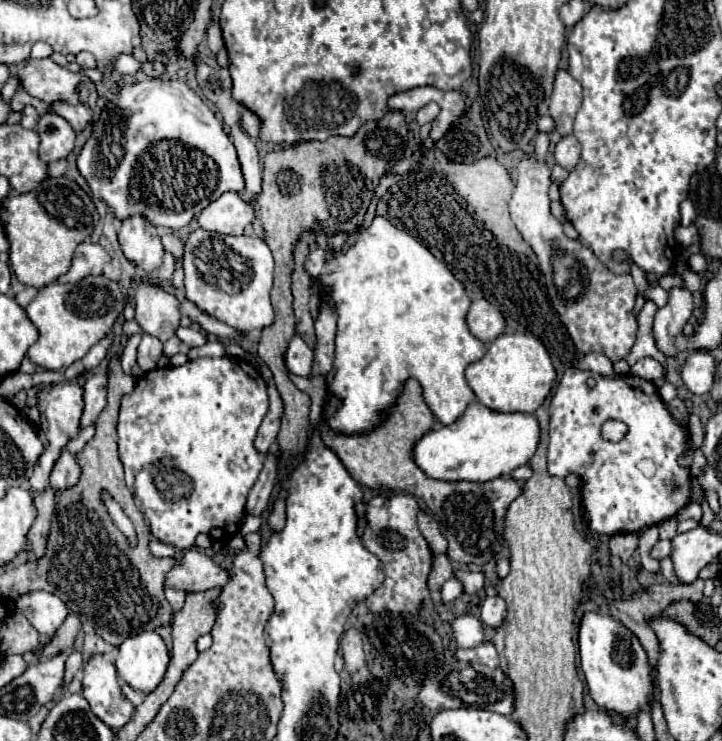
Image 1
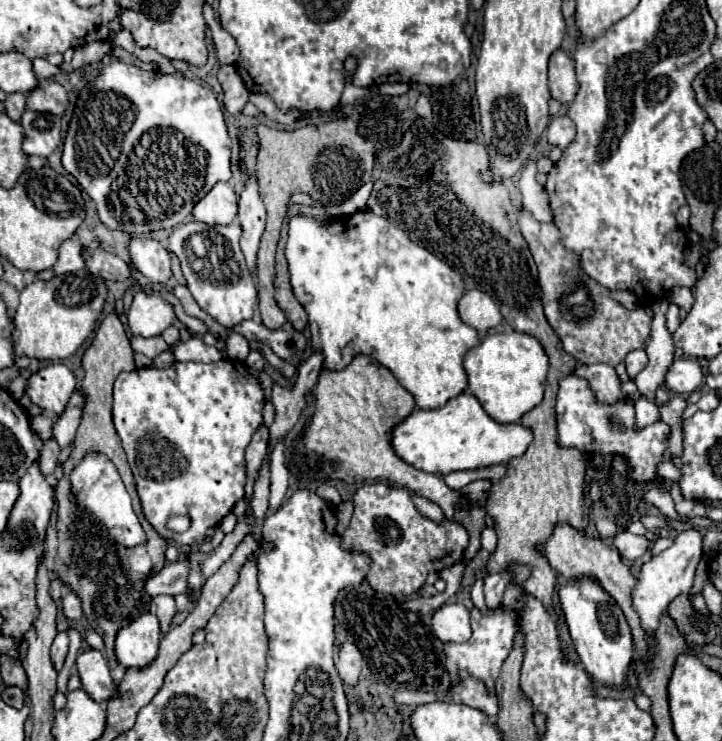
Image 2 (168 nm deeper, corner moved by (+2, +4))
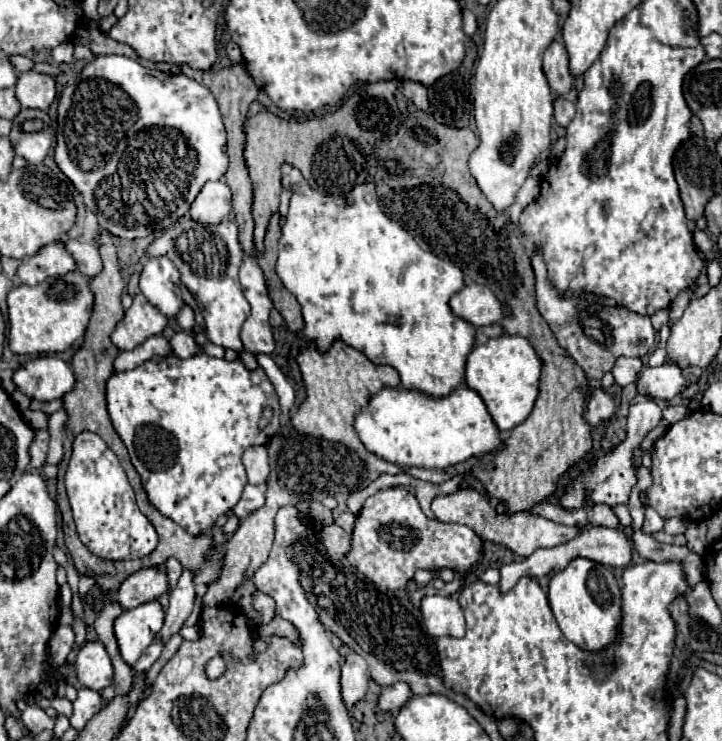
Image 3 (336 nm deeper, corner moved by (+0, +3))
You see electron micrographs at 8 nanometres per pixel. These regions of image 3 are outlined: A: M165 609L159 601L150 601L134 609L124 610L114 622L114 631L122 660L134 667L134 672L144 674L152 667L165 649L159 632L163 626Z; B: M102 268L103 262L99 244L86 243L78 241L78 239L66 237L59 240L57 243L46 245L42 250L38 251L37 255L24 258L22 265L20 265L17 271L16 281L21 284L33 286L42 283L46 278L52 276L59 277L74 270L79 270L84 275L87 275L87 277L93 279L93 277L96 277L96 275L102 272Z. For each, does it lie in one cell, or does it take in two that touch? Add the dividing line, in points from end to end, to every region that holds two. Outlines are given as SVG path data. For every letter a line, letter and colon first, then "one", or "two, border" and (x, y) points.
A: two, border (158, 635), (139, 655), (134, 666)
B: two, border (63, 239), (65, 248), (74, 259), (77, 269)

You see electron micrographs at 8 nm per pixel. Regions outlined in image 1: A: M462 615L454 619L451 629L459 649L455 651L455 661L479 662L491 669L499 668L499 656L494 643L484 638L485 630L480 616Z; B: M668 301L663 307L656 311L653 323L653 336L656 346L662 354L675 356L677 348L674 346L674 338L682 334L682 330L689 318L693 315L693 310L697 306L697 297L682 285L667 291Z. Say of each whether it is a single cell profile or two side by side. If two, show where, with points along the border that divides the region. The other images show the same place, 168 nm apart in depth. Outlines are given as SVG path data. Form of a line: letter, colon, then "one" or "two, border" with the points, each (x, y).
A: two, border (486, 641), (473, 647), (459, 648)
B: one

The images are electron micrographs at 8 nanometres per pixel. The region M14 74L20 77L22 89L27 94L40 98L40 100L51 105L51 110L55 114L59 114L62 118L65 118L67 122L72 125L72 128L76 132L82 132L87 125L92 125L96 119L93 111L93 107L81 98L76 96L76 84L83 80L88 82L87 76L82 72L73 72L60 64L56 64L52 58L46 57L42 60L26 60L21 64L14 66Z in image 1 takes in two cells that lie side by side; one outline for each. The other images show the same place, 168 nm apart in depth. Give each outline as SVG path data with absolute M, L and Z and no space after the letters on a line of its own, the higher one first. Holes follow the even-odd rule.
M52 58L42 60L26 60L14 66L14 74L20 77L22 89L27 94L40 98L51 105L54 102L79 103L81 98L76 96L76 84L83 80L88 82L82 72L73 72Z
M58 101L51 103L51 110L65 118L72 125L74 131L82 132L87 125L92 125L96 119L93 107L88 102L86 104L83 102L71 104Z

